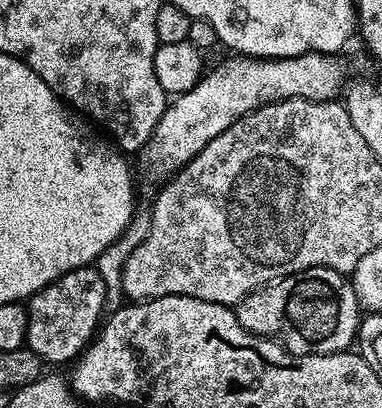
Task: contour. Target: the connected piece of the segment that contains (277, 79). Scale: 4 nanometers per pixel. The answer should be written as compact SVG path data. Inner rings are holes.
M303 54L299 58L277 58L274 60L256 60L246 56L227 56L216 70L202 75L192 90L178 95L163 111L161 120L155 129L155 135L147 141L141 157L147 161L147 170L158 180L166 179L175 173L209 144L221 132L239 123L247 114L254 114L280 100L302 100L307 104L327 104L335 93L340 93L343 82L343 70L335 63L336 59L323 54Z

